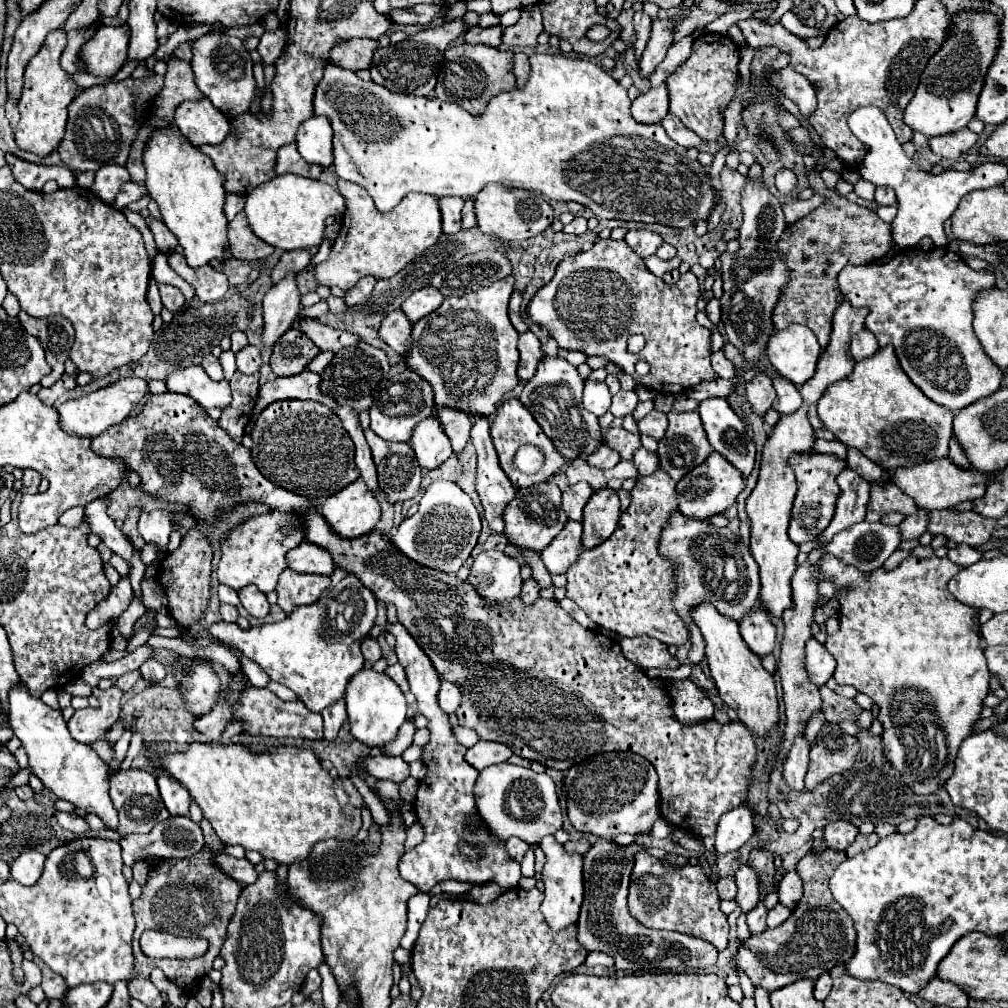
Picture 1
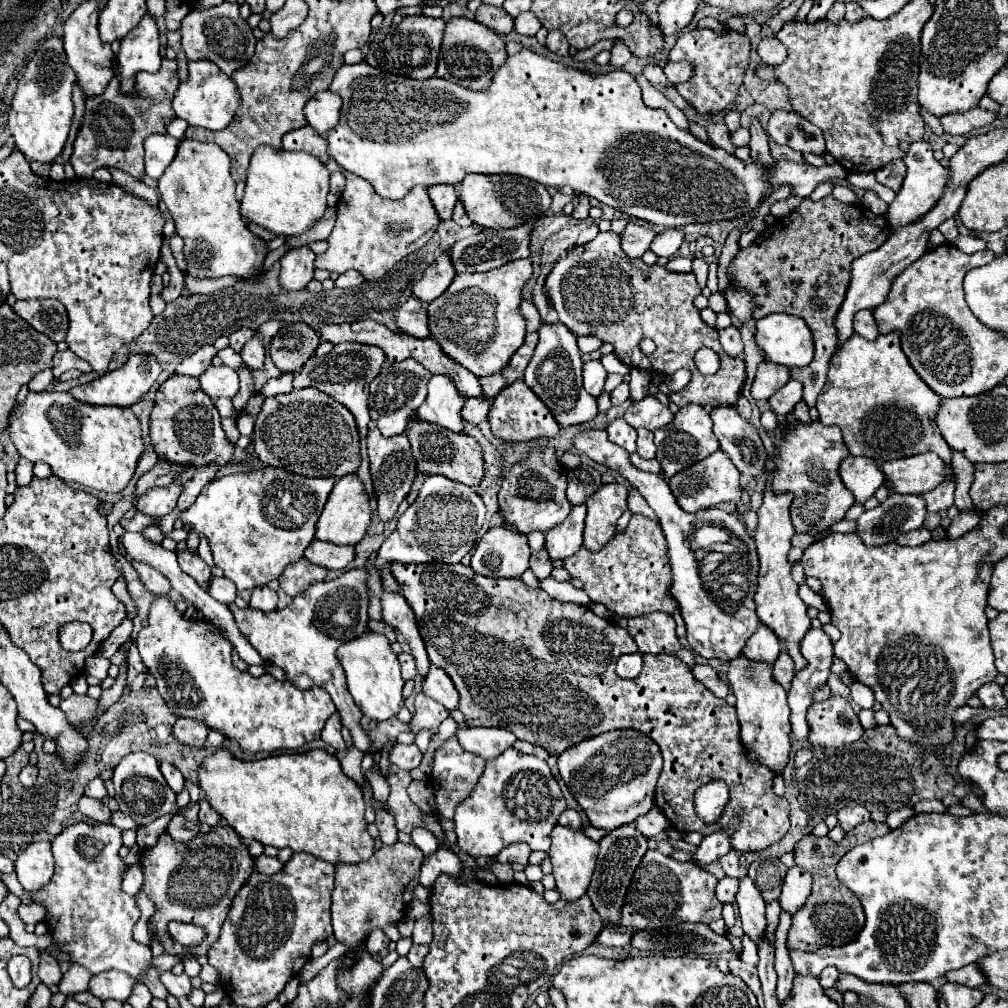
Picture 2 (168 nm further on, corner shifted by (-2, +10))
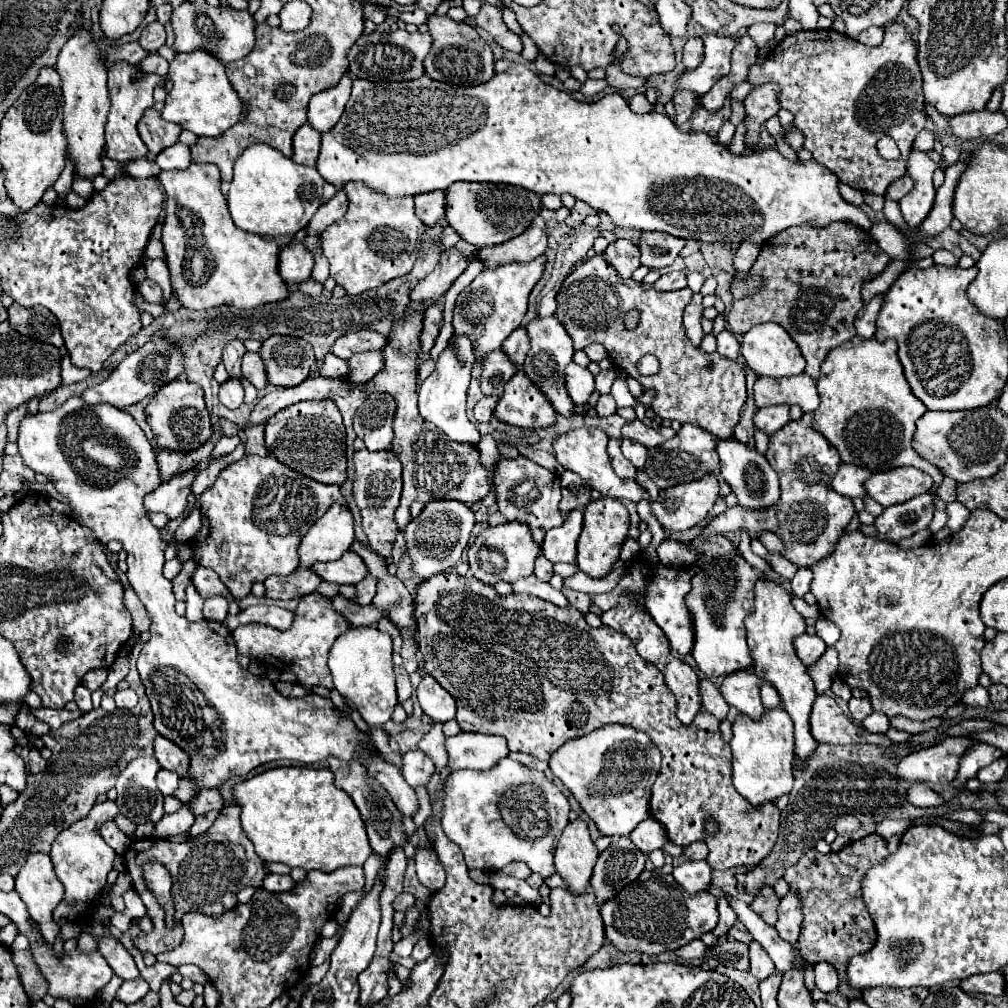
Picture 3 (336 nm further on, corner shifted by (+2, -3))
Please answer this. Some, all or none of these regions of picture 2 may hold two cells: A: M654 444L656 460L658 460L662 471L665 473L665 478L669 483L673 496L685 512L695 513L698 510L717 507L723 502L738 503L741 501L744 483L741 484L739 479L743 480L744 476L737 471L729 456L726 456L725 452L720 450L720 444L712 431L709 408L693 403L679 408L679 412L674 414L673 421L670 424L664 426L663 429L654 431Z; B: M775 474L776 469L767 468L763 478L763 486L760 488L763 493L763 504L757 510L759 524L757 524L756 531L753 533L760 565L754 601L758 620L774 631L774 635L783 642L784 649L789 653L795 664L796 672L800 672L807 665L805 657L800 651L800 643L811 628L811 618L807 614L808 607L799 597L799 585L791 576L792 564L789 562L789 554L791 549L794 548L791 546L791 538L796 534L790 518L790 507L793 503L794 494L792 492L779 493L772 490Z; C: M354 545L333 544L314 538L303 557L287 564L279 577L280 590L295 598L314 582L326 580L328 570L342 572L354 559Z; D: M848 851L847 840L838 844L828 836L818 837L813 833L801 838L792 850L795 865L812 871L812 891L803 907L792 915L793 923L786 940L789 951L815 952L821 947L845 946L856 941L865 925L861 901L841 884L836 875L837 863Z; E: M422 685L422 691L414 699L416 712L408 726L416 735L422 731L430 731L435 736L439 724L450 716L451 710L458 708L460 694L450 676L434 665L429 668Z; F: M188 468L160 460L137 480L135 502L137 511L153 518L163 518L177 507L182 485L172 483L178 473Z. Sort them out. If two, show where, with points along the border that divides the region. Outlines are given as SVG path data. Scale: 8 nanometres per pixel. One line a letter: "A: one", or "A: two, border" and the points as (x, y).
A: two, border (719, 450), (712, 451), (703, 459), (683, 470), (677, 471), (667, 479)
B: one
C: two, border (303, 557), (312, 563), (328, 569)
D: one
E: two, border (422, 691), (435, 699), (449, 712)
F: two, border (171, 483), (148, 489), (137, 500), (135, 507)

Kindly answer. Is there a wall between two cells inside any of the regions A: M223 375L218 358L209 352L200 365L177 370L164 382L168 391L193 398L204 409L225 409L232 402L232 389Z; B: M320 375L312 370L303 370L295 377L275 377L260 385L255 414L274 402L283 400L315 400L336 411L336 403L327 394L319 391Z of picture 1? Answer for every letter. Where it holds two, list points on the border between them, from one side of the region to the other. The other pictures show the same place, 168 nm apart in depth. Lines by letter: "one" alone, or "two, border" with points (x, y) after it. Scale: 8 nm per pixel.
A: two, border (200, 364), (202, 369), (213, 379), (218, 380), (221, 376)
B: one

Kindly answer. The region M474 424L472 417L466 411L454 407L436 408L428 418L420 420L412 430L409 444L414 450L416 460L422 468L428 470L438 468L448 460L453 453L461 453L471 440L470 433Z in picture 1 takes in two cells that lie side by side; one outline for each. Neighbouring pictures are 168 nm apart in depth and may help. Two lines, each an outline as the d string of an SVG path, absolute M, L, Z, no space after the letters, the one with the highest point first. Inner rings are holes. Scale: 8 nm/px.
M454 407L436 408L438 418L443 425L443 431L451 441L454 453L461 453L471 440L470 433L474 424L472 417L466 411Z
M434 410L428 418L420 420L412 430L409 444L422 468L438 468L453 454L451 441L443 431L442 422Z

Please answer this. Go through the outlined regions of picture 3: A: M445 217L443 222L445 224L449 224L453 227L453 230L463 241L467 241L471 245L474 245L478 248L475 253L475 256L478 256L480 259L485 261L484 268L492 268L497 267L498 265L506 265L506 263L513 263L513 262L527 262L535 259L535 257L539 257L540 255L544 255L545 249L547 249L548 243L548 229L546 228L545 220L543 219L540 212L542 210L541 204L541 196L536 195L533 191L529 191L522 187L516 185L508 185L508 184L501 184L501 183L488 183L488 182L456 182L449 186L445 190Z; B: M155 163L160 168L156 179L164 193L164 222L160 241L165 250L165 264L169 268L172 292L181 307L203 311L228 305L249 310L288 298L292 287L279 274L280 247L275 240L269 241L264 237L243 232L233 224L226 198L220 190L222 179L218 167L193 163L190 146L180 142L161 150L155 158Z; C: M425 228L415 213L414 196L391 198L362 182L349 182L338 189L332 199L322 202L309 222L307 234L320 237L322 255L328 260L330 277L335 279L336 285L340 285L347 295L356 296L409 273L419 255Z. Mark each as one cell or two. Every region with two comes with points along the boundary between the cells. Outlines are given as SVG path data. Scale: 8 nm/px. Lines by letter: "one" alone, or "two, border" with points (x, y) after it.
A: two, border (539, 214), (519, 235), (509, 240), (478, 249)
B: two, border (191, 161), (187, 167), (181, 169), (160, 170)
C: two, border (344, 188), (343, 190), (348, 201), (346, 211), (340, 219), (333, 222), (320, 236)

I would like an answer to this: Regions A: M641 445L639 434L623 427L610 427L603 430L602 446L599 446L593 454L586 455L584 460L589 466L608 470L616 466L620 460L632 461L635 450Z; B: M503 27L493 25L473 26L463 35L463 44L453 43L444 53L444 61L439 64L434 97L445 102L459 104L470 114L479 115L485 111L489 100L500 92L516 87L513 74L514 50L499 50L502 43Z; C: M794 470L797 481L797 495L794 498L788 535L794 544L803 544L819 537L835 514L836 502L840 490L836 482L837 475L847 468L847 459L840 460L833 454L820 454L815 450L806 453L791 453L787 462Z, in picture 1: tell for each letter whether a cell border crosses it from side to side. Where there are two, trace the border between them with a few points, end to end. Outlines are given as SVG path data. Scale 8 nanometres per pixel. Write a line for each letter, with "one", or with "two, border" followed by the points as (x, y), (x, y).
A: two, border (602, 444), (604, 443), (610, 447), (620, 459)
B: two, border (464, 41), (474, 44), (485, 43), (496, 48)
C: one

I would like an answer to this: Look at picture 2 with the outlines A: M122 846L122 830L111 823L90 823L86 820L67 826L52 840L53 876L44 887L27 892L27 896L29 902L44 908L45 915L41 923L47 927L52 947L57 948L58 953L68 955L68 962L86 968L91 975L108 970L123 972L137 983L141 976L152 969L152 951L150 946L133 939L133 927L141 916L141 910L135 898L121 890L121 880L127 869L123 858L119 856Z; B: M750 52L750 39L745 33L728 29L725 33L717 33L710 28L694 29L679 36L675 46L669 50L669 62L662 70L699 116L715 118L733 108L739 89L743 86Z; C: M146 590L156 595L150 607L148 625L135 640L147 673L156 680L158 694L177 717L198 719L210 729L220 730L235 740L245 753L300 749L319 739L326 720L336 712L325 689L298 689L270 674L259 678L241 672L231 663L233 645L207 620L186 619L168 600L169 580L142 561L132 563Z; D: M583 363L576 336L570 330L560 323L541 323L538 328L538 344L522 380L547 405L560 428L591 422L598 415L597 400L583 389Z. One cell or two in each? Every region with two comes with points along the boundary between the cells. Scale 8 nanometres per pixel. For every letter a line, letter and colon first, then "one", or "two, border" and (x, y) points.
A: one
B: two, border (669, 61), (687, 61), (692, 67), (690, 76), (675, 86)
C: one
D: one

